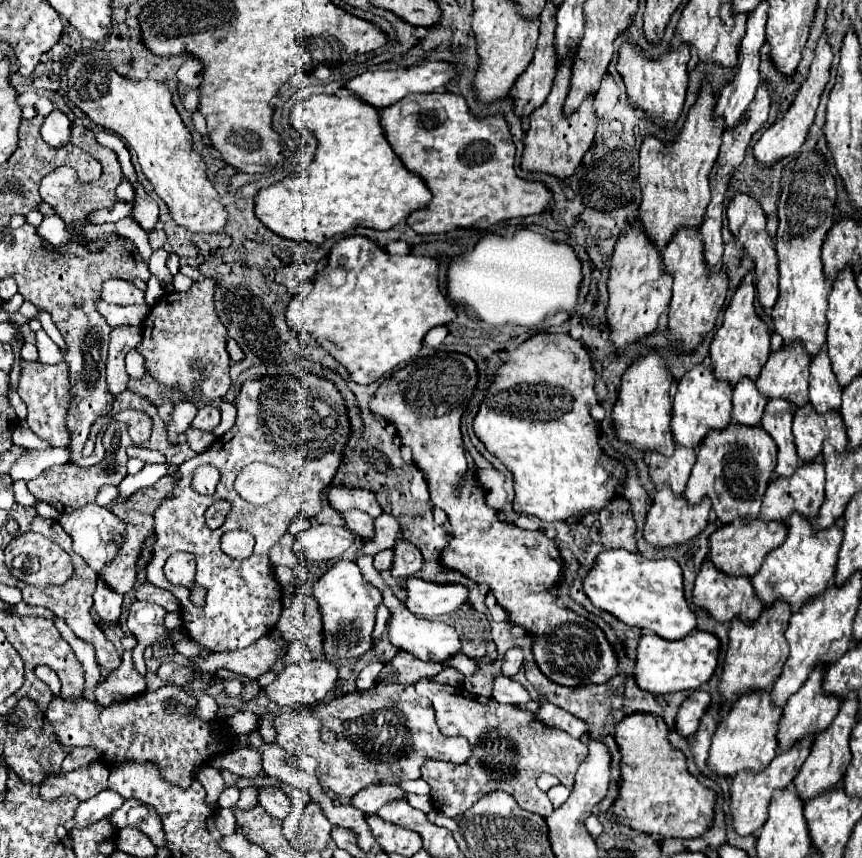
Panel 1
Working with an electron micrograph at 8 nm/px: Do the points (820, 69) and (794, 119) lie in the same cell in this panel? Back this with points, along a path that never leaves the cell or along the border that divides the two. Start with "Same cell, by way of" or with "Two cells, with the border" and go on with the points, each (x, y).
Same cell, by way of (807, 94)

